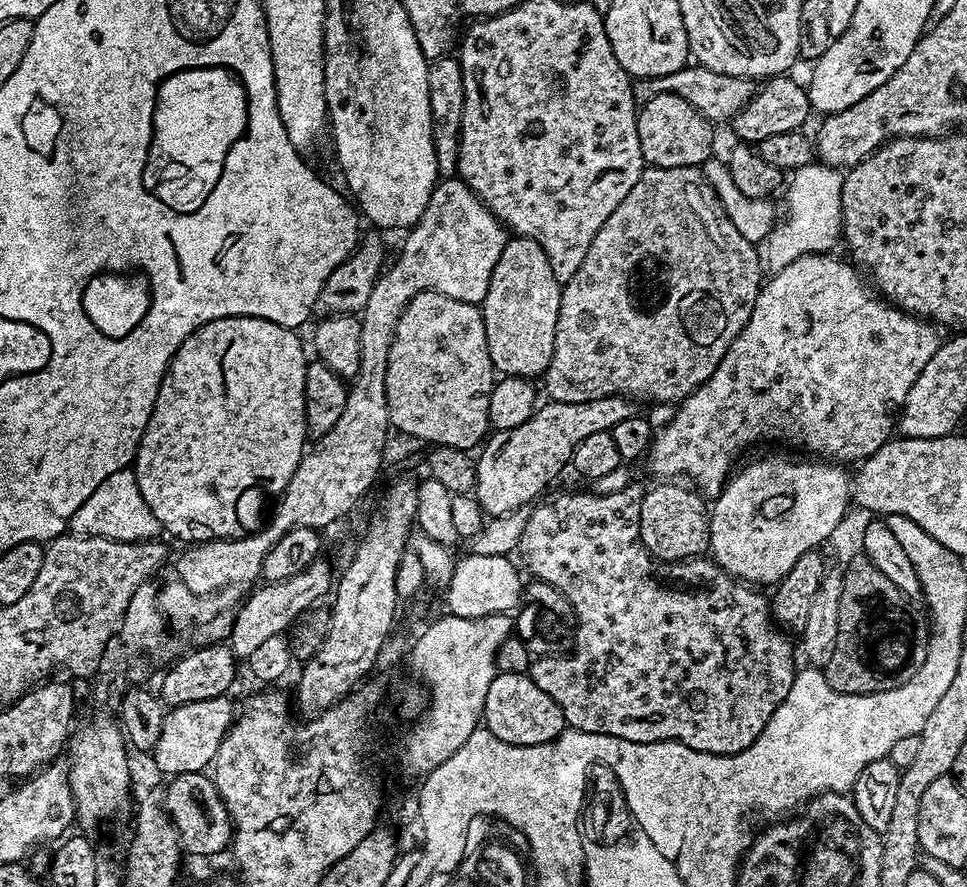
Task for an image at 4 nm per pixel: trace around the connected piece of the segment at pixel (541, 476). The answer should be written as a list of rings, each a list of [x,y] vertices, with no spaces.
[[[622,395],[594,398],[590,402],[554,400],[541,403],[535,414],[522,422],[522,426],[514,426],[505,432],[493,431],[475,457],[474,495],[485,517],[508,516],[539,501],[545,495],[543,492],[547,490],[548,483],[563,468],[569,467],[578,442],[582,442],[582,438],[590,438],[590,434],[611,432],[614,426],[618,426],[618,422],[634,414],[632,404],[629,397]]]

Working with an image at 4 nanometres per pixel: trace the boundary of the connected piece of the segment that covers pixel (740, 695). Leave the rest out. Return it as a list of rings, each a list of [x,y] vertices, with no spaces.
[[[591,490],[585,492],[564,492],[561,496],[556,496],[553,500],[545,499],[543,502],[537,503],[535,507],[527,513],[528,521],[522,530],[522,538],[518,545],[519,555],[524,555],[524,564],[533,572],[535,579],[542,583],[548,583],[556,591],[569,600],[572,607],[571,615],[576,618],[576,649],[573,652],[568,652],[565,656],[552,656],[553,654],[544,654],[539,658],[533,659],[530,664],[530,675],[534,686],[539,686],[545,694],[550,694],[550,698],[554,698],[554,702],[558,702],[558,706],[564,715],[565,725],[569,729],[577,732],[589,732],[590,734],[606,734],[614,738],[622,738],[626,742],[658,742],[659,740],[676,740],[680,744],[690,746],[690,750],[698,750],[699,752],[709,752],[715,756],[733,756],[742,750],[746,750],[756,739],[762,734],[762,730],[766,726],[766,722],[770,722],[770,718],[774,714],[774,710],[778,710],[778,706],[782,706],[782,702],[786,698],[786,694],[790,694],[790,686],[794,686],[794,678],[798,671],[798,663],[792,657],[792,648],[794,652],[794,644],[790,641],[789,633],[781,630],[776,621],[772,618],[772,610],[770,600],[767,595],[763,596],[763,591],[757,590],[753,585],[747,582],[737,582],[725,568],[720,568],[715,560],[705,558],[704,556],[696,556],[693,560],[655,560],[648,553],[646,546],[640,540],[640,496],[637,493],[632,493],[632,490],[625,490],[618,494],[597,494]]]

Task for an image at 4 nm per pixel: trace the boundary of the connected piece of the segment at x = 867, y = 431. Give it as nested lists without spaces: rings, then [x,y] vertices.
[[[821,254],[798,258],[790,262],[790,266],[775,272],[771,277],[773,280],[769,284],[767,281],[761,287],[754,302],[754,310],[750,314],[750,322],[746,322],[738,338],[734,338],[730,350],[726,350],[722,362],[718,362],[718,370],[714,370],[714,374],[710,374],[710,378],[702,386],[698,386],[698,390],[694,390],[685,400],[681,400],[672,421],[653,435],[650,461],[652,460],[652,472],[656,478],[687,478],[705,497],[715,498],[719,496],[728,483],[728,477],[737,467],[736,459],[751,444],[756,444],[759,440],[781,440],[784,444],[805,448],[808,451],[805,453],[828,462],[844,462],[840,460],[862,462],[867,456],[873,456],[887,440],[893,439],[900,408],[906,402],[906,394],[910,394],[910,386],[918,382],[918,374],[922,374],[926,362],[930,362],[930,358],[934,358],[934,354],[939,350],[942,336],[936,333],[939,332],[937,325],[919,319],[910,312],[904,312],[877,295],[871,287],[868,289],[864,285],[863,278],[856,273],[859,271],[847,259],[835,260],[834,257],[832,254]]]

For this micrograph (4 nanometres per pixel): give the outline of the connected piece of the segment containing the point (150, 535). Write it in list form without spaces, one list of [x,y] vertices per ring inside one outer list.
[[[130,468],[104,479],[102,485],[71,515],[68,526],[73,535],[108,537],[116,541],[153,540],[162,532],[158,518],[155,518],[142,492],[138,490],[135,471]]]

